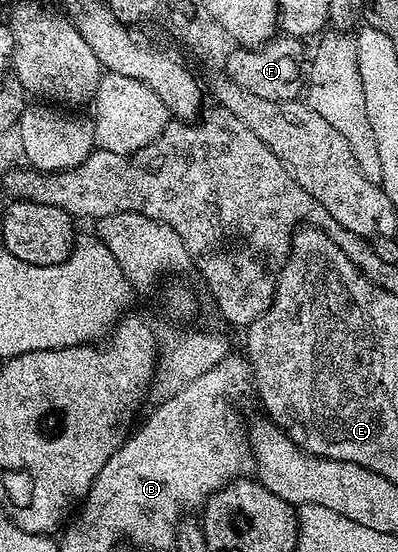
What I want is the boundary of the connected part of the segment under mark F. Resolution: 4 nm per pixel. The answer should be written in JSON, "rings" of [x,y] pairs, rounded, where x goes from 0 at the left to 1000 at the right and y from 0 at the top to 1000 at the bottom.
{"rings":[[[714,60],[673,71],[658,85],[595,82],[570,103],[560,129],[580,139],[580,147],[590,147],[590,154],[641,168],[641,176],[661,176],[661,183],[746,179],[761,165],[761,116],[771,107],[766,83],[759,72]]]}

